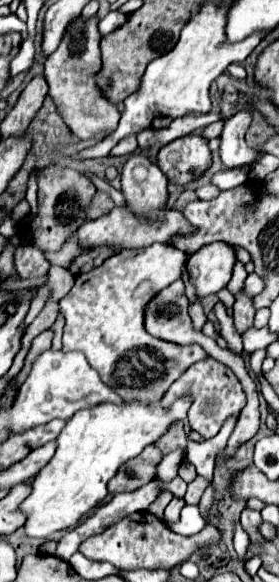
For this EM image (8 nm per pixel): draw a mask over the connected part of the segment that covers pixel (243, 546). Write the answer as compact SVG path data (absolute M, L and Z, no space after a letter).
M236 525L236 533L234 533L234 549L236 549L236 553L238 553L238 561L244 565L246 563L246 549L248 549L248 545L250 545L250 541L248 541L248 537L246 537L246 533L244 533L244 529L240 529L240 525Z

